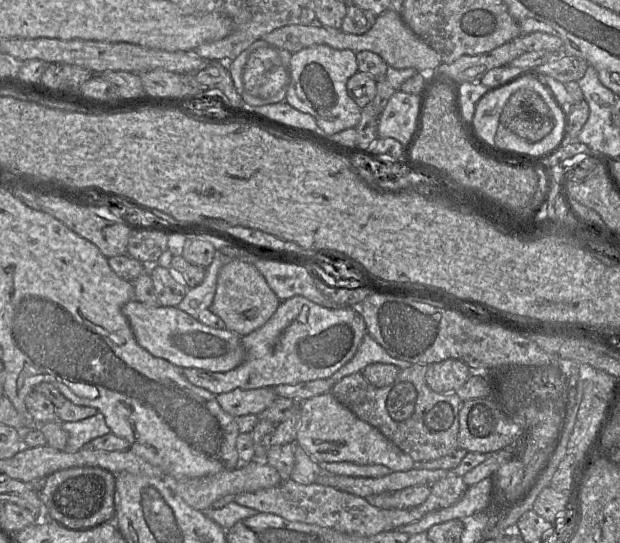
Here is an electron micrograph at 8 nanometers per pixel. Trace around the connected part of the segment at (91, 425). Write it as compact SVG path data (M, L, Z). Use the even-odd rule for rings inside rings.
M101 412L94 416L74 422L62 422L67 433L67 444L64 452L75 453L91 440L111 433Z

